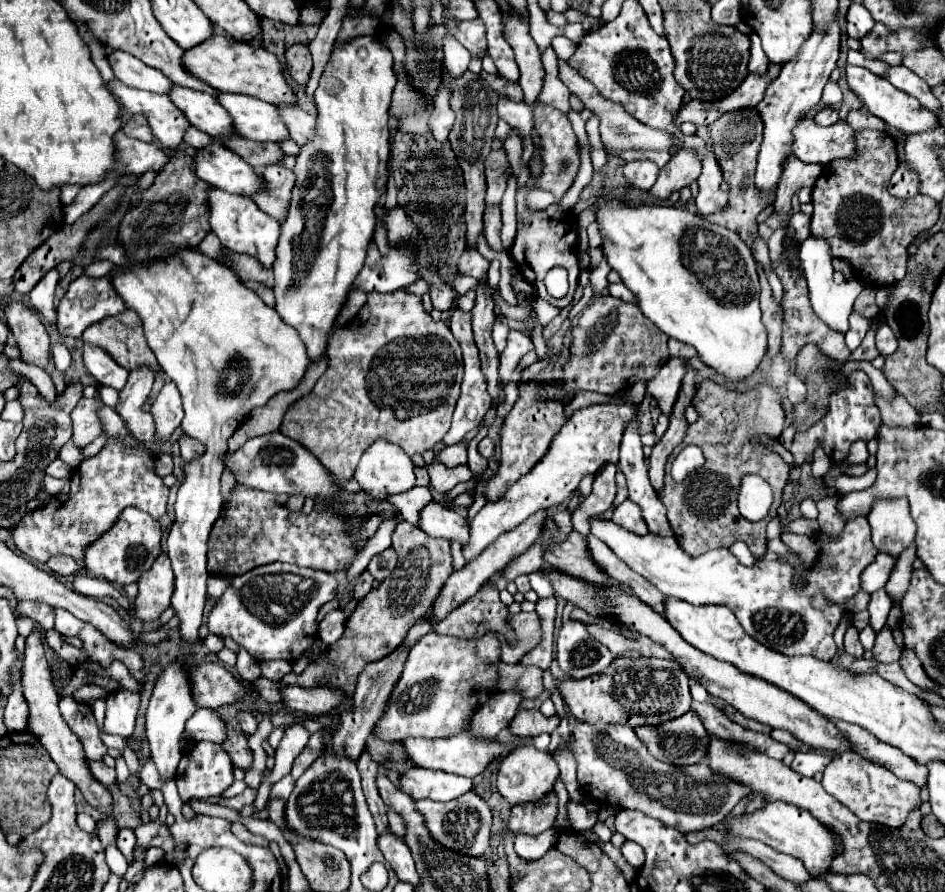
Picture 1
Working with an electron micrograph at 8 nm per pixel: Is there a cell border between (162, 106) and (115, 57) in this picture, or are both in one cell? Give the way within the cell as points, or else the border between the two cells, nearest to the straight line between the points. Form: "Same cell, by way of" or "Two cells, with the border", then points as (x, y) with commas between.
Two cells, with the border (115, 78), (122, 81), (123, 84), (128, 85), (128, 87), (143, 89), (144, 91), (157, 93), (163, 96), (169, 95)

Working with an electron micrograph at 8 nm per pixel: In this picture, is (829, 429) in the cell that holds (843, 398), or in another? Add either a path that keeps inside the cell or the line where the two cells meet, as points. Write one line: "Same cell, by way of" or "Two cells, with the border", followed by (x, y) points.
Same cell, by way of (841, 416)

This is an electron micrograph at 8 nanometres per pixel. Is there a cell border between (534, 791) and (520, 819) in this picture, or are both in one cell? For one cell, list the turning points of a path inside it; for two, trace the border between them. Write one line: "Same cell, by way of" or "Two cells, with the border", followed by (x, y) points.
Two cells, with the border (513, 806), (541, 803), (543, 800), (545, 800), (547, 796), (550, 796), (550, 793), (555, 792)

